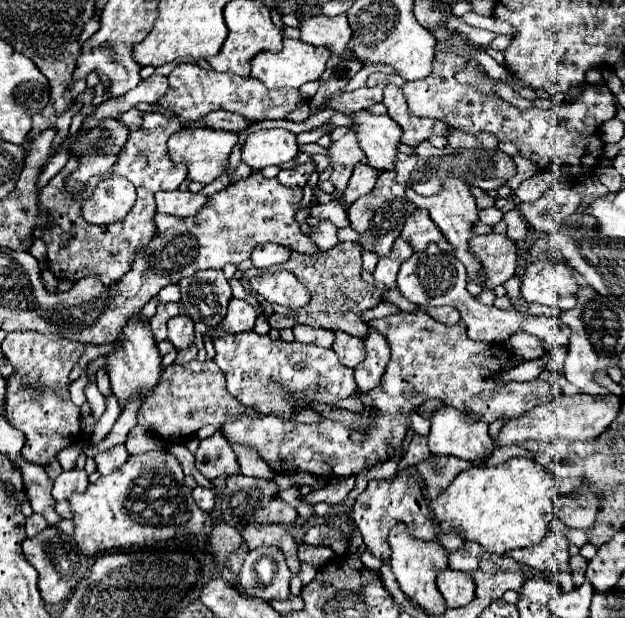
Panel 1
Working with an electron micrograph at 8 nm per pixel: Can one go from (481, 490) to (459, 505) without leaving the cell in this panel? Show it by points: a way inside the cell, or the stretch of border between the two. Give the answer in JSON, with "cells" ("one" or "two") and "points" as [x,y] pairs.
{"cells":"one","points":[[470,500]]}

